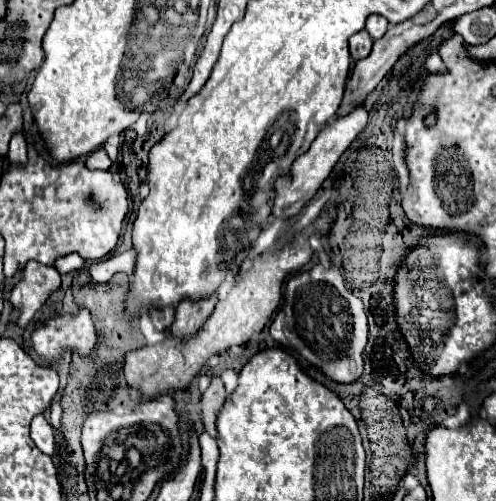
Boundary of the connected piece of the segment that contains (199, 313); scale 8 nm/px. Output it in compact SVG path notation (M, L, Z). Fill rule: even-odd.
M217 293L211 297L203 297L203 299L189 299L185 297L179 305L177 305L177 313L175 313L175 321L171 325L171 331L175 337L189 337L193 333L197 333L197 329L203 325L205 317L209 317L209 313L213 313L213 307L217 303Z

